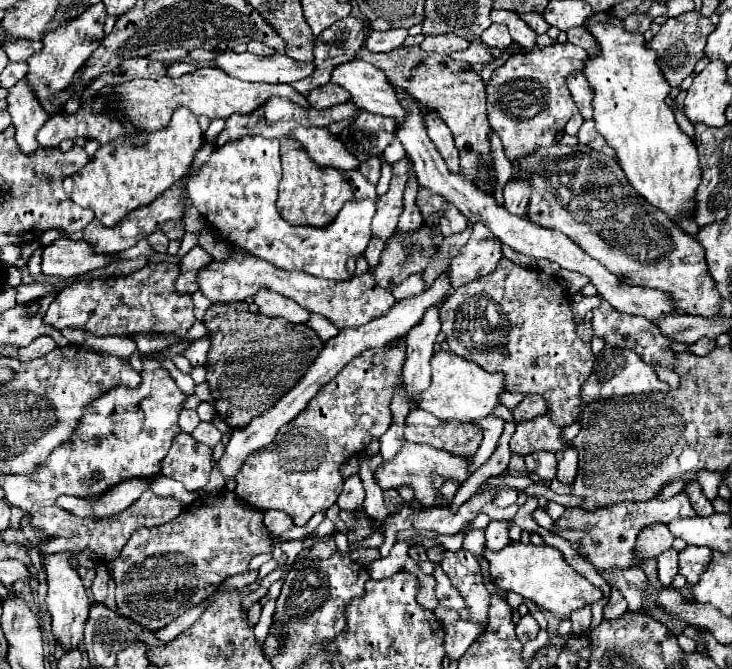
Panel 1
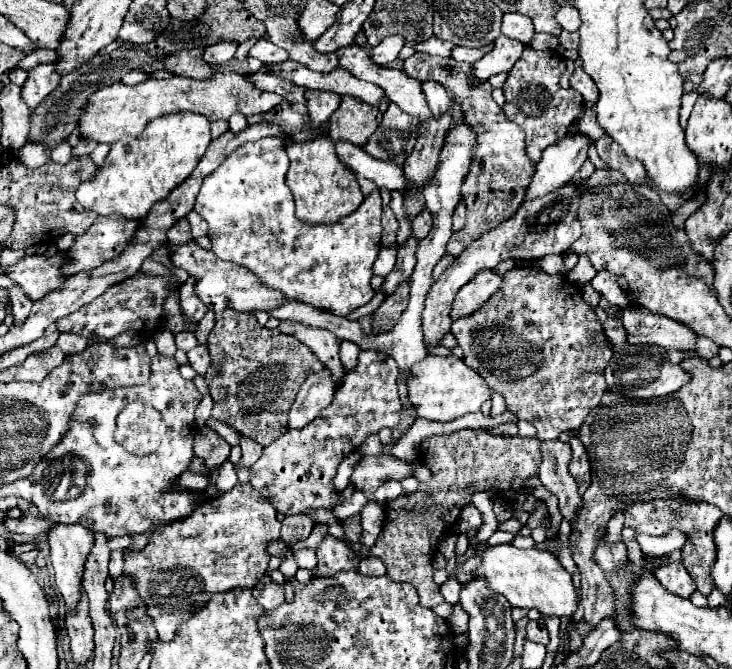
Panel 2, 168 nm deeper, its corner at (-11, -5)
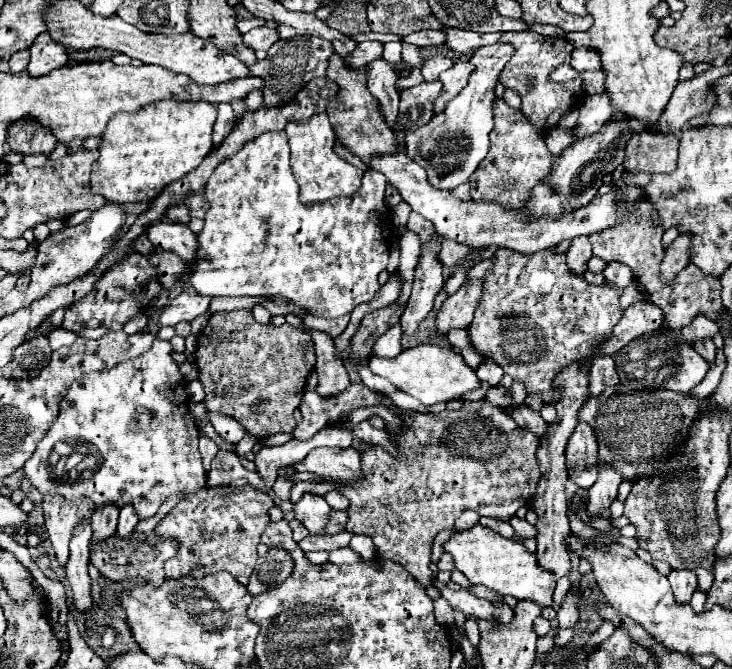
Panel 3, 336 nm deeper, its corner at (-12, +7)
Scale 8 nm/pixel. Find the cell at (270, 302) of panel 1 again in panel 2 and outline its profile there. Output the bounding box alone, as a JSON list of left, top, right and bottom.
[279,320,345,382]

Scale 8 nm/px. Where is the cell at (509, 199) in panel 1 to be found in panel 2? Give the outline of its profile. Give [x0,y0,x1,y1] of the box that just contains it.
[525,132,587,200]

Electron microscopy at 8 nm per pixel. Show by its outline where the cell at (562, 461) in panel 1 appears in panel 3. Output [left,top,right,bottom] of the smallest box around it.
[566,422,598,488]

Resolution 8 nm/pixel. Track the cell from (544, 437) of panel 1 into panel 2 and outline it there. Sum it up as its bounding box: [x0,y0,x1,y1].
[371,430,541,608]

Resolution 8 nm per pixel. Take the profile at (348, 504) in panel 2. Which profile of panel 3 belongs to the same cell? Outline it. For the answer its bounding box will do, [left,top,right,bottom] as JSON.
[324,490,348,510]

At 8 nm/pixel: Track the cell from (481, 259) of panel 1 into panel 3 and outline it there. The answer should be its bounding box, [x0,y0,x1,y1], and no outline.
[434,280,482,336]

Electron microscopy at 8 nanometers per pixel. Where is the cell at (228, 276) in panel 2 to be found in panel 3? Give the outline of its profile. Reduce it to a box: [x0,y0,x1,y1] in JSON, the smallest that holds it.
[146,216,196,260]

